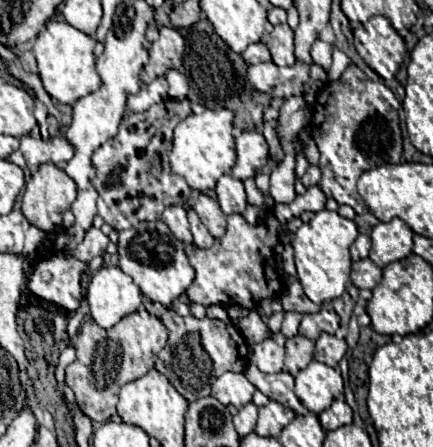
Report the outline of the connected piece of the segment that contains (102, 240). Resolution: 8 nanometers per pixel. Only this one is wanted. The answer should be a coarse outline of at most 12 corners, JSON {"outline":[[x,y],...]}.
{"outline":[[90,228],[86,238],[74,250],[82,262],[102,256],[108,246],[108,236]]}

